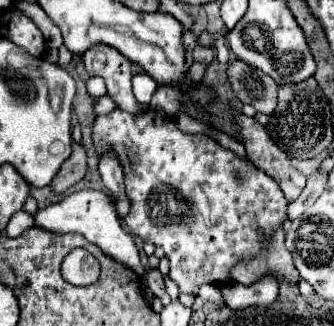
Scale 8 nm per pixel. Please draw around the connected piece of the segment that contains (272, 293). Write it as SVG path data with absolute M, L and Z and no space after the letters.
M266 275L254 285L232 283L222 287L222 295L224 295L224 303L232 309L246 309L252 305L270 307L278 299L278 281Z

